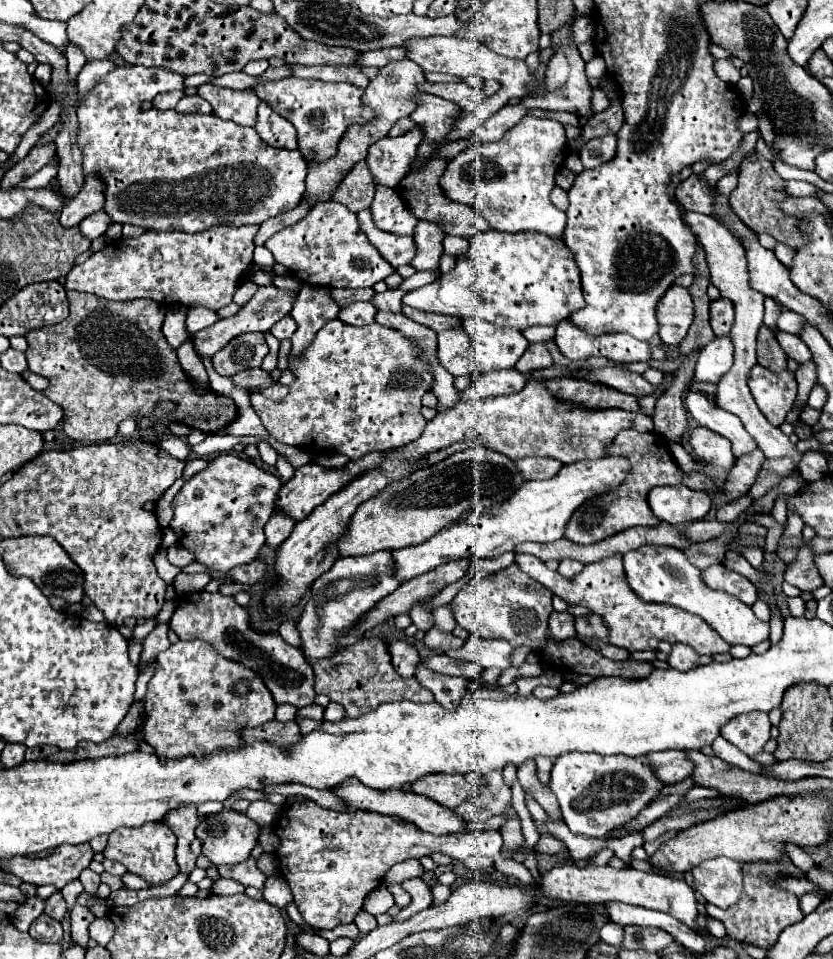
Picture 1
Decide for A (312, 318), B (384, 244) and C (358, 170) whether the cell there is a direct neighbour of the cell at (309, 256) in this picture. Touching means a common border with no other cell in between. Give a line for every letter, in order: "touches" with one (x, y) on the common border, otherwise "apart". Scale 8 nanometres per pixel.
A: touches (316, 286)
B: touches (373, 244)
C: touches (345, 206)

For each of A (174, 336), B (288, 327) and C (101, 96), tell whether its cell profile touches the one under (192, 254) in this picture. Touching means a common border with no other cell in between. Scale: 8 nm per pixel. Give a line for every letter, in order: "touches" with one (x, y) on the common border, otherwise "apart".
A: touches (178, 305)
B: apart
C: touches (202, 230)

